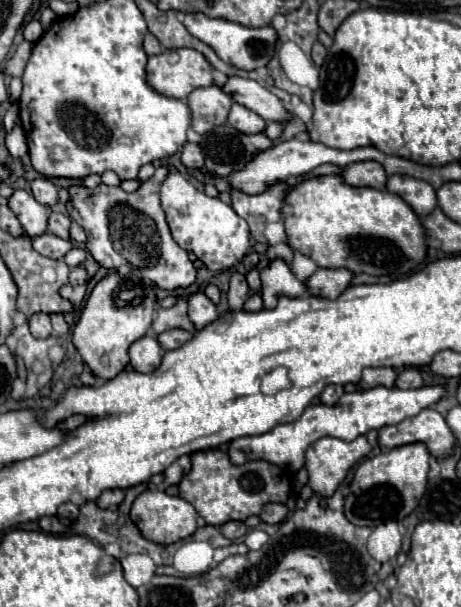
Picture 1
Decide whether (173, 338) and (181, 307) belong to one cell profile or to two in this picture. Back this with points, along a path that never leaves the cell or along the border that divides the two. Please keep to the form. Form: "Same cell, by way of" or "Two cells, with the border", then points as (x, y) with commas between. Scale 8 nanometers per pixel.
Two cells, with the border (157, 336), (160, 335), (160, 333), (164, 333), (164, 331), (168, 331), (168, 329), (175, 328), (185, 329), (186, 331), (189, 331), (193, 334)

